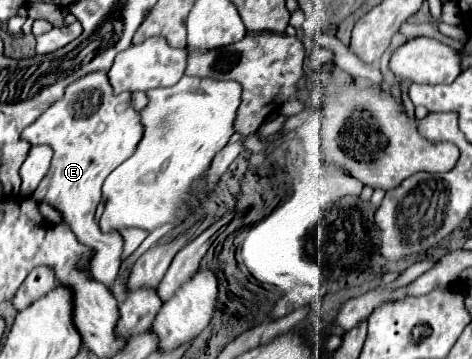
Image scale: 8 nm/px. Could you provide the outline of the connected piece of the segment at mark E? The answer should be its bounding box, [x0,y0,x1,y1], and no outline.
[22,72,144,288]

